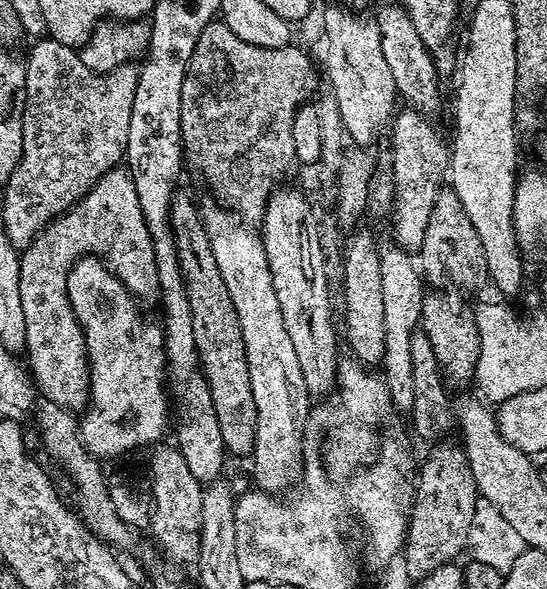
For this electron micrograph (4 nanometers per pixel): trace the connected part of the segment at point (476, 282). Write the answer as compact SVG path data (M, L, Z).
M451 188L441 189L434 200L434 208L430 211L430 224L426 224L426 236L422 236L418 251L418 265L427 285L432 288L443 287L443 282L449 282L452 285L449 287L465 292L464 290L480 290L484 285L489 285L482 240L478 240L478 232L474 232L474 224L470 224L470 216L466 216L462 200L458 200Z

